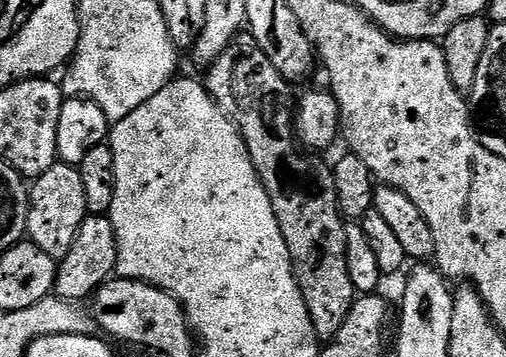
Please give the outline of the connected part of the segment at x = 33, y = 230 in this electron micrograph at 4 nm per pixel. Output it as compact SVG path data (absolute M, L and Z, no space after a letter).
M58 163L43 171L32 182L29 191L29 214L27 215L27 237L39 251L47 251L51 259L60 263L71 251L75 235L89 213L87 191L83 191L83 179L76 165Z

